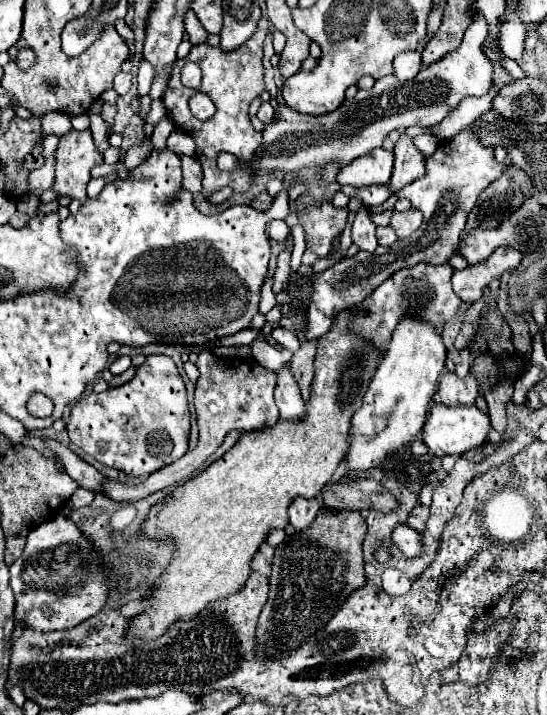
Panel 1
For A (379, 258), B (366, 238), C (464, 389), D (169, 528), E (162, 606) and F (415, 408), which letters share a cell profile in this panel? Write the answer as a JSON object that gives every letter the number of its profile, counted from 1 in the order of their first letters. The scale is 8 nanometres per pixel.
{"A":1,"B":2,"C":3,"D":4,"E":4,"F":5}

